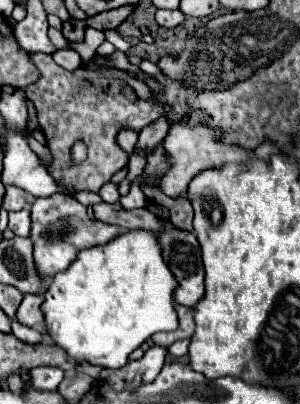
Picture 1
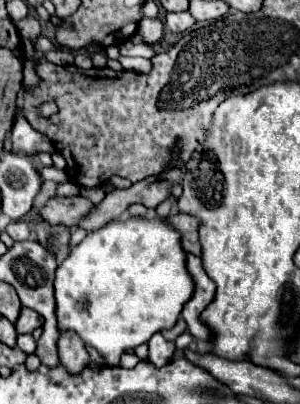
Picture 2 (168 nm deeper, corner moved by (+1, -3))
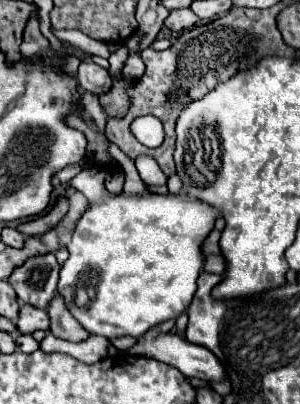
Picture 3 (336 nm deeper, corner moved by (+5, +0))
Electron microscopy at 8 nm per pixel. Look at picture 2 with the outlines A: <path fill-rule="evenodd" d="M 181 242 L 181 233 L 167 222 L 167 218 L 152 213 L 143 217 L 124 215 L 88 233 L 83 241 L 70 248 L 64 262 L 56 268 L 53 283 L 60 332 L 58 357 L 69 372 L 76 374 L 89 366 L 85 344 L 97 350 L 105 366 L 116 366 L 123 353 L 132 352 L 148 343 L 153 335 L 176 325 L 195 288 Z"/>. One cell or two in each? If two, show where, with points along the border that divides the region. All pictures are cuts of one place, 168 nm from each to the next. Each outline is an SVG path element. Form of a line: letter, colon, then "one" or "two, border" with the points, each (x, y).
A: two, border (60, 332), (66, 329), (73, 330), (85, 343)

